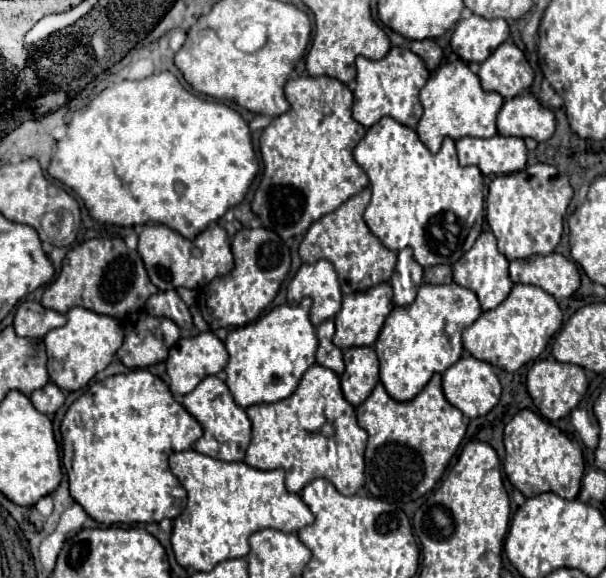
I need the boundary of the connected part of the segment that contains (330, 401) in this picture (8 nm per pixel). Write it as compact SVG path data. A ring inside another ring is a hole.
M311 365L295 393L283 401L277 403L261 403L261 405L251 405L245 409L251 423L253 423L253 437L245 453L245 463L255 467L255 469L283 469L287 473L285 485L289 493L299 493L307 483L311 483L317 477L323 477L331 481L339 493L343 495L355 495L355 491L363 485L363 451L367 443L367 433L357 425L355 409L351 403L345 401L341 387L339 387L339 377L321 365Z

